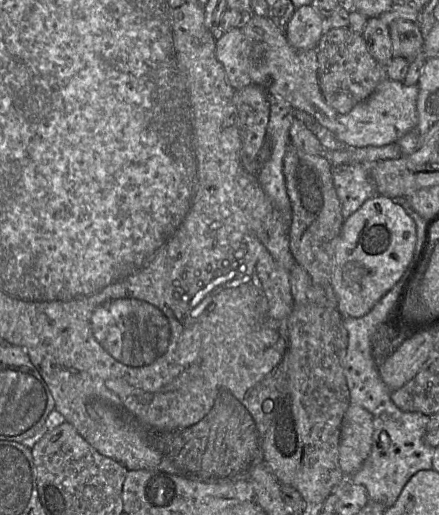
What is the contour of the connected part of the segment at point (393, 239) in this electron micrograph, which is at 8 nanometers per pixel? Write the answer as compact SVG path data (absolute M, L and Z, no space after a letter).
M376 195L344 221L336 241L331 286L342 316L359 318L402 277L414 254L417 229L406 210L390 197Z

